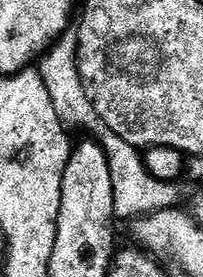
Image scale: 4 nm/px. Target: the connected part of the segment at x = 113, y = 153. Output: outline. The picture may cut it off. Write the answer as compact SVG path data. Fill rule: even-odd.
M61 37L52 43L38 58L38 69L42 76L42 84L46 84L46 92L50 92L50 100L54 103L54 112L58 112L58 120L62 120L64 129L69 132L85 130L106 152L106 160L110 164L110 180L114 180L114 215L117 219L135 219L137 216L153 214L159 210L170 210L181 205L184 196L176 182L163 182L148 171L141 151L135 146L126 144L122 136L118 136L98 116L86 88L82 84L82 76L76 59L76 38Z

